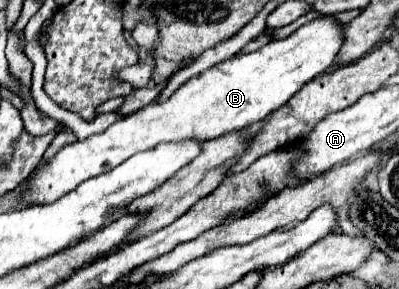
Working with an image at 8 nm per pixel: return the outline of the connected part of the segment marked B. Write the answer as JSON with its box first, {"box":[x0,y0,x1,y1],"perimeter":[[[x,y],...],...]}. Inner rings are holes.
{"box":[24,16,344,204],"perimeter":[[[322,16],[306,22],[288,38],[270,40],[270,44],[250,54],[238,54],[228,58],[196,78],[190,78],[180,86],[166,102],[152,102],[138,112],[118,120],[106,132],[90,136],[82,142],[66,144],[54,158],[36,170],[24,190],[24,204],[46,204],[58,200],[66,192],[74,190],[84,180],[104,174],[122,164],[140,150],[154,148],[160,142],[182,140],[196,136],[198,140],[212,140],[232,130],[256,124],[268,114],[284,106],[304,84],[316,76],[326,74],[344,44],[344,28],[336,16]]]}

